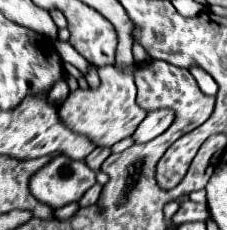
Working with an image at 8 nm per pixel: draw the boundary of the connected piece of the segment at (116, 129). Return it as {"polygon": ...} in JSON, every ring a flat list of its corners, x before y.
{"polygon":[[117,65,101,67,101,85,97,89,77,89,69,93,69,97,59,107,61,121,73,131,89,135,97,147,111,147,113,143,129,137,147,115,147,111,135,103,135,71,137,65,129,65,129,69,117,69]]}

